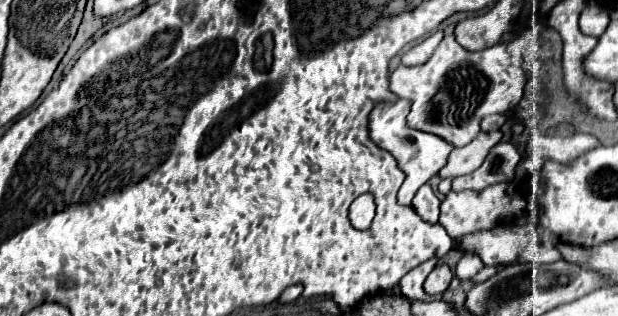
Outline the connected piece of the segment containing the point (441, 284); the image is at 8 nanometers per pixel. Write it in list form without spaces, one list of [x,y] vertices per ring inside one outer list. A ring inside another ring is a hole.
[[[437,264],[437,266],[433,268],[433,272],[429,274],[429,278],[425,280],[423,288],[425,288],[425,292],[431,294],[431,296],[443,294],[443,292],[447,290],[447,286],[449,286],[451,280],[453,280],[451,268],[449,268],[447,264]]]

